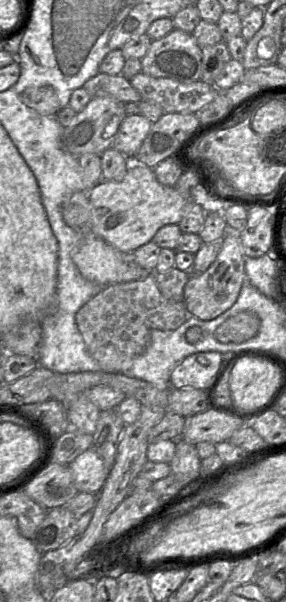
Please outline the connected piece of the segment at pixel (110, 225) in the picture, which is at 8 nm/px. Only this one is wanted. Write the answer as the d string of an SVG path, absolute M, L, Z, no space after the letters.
M148 166L128 169L120 181L100 180L88 192L89 231L124 253L133 253L152 241L161 227L179 224L187 201L192 200L181 195L175 187L161 184Z

